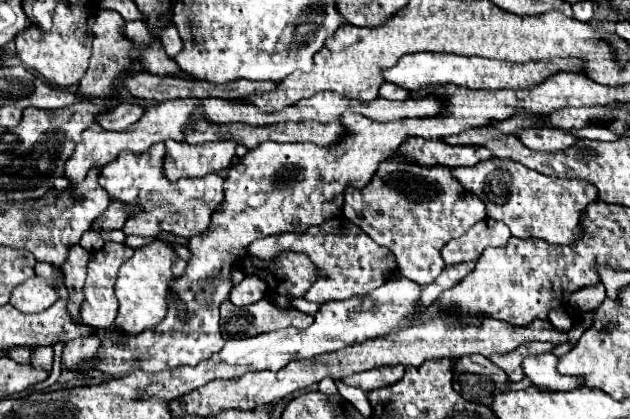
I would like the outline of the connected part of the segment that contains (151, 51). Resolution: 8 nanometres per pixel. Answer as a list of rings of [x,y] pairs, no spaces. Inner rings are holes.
[[[159,43],[155,45],[149,45],[145,55],[143,55],[143,65],[147,71],[155,73],[155,75],[177,75],[177,77],[191,77],[191,75],[185,75],[179,65],[165,55],[163,47]]]

